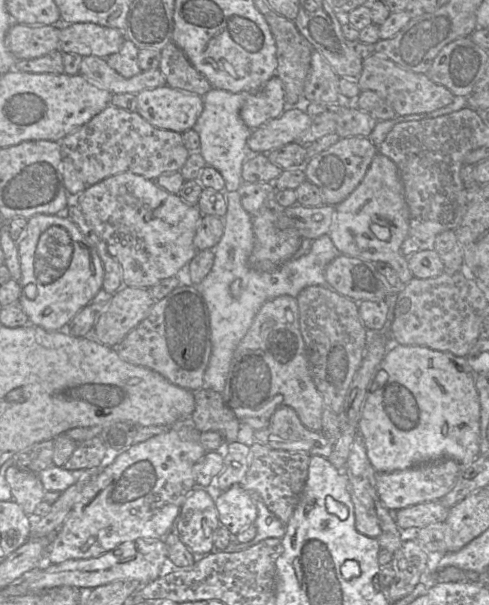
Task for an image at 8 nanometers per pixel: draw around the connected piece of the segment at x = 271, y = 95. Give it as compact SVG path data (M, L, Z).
M274 75L261 88L249 92L241 107L240 116L252 130L275 119L286 109L281 79Z

